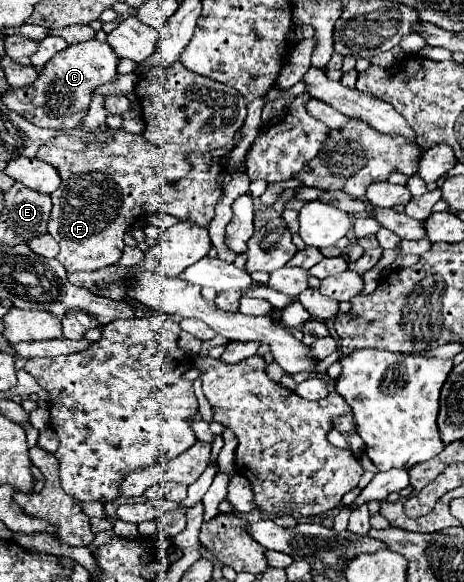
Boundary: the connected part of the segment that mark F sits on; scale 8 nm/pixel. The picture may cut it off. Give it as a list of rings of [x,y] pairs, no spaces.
[[[113,130],[115,136],[111,142],[103,146],[91,146],[75,136],[57,136],[49,140],[49,144],[43,144],[37,150],[37,158],[43,162],[49,162],[57,168],[61,176],[61,186],[51,194],[53,198],[53,210],[49,220],[49,234],[59,244],[57,260],[65,266],[67,272],[81,272],[81,270],[99,270],[109,264],[117,264],[123,250],[123,234],[133,224],[133,220],[141,216],[151,216],[157,212],[167,212],[177,216],[179,220],[191,222],[195,226],[207,228],[209,222],[215,216],[215,206],[223,196],[223,190],[215,184],[217,174],[223,172],[221,158],[239,142],[241,134],[237,132],[235,140],[229,142],[221,152],[213,152],[209,156],[189,156],[191,172],[181,178],[179,182],[165,182],[161,176],[161,150],[153,144],[149,144],[141,134],[127,134],[123,130]]]

